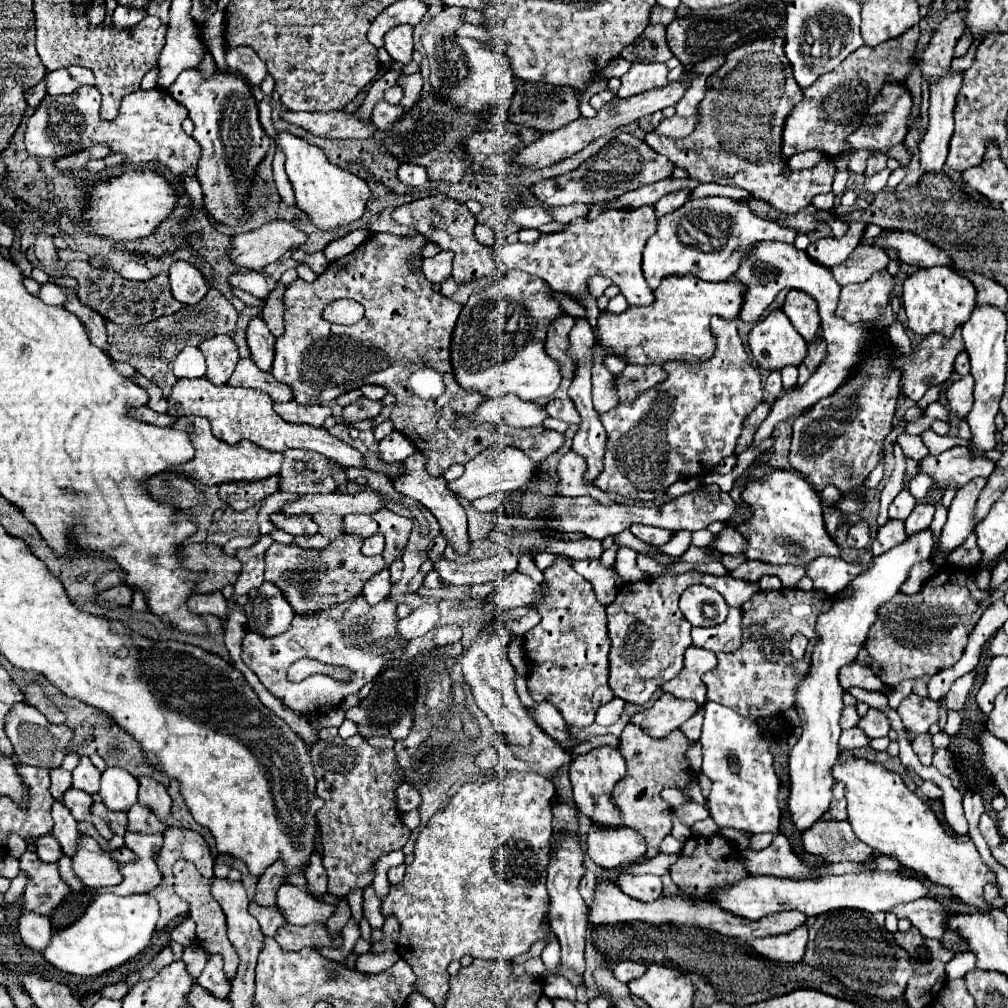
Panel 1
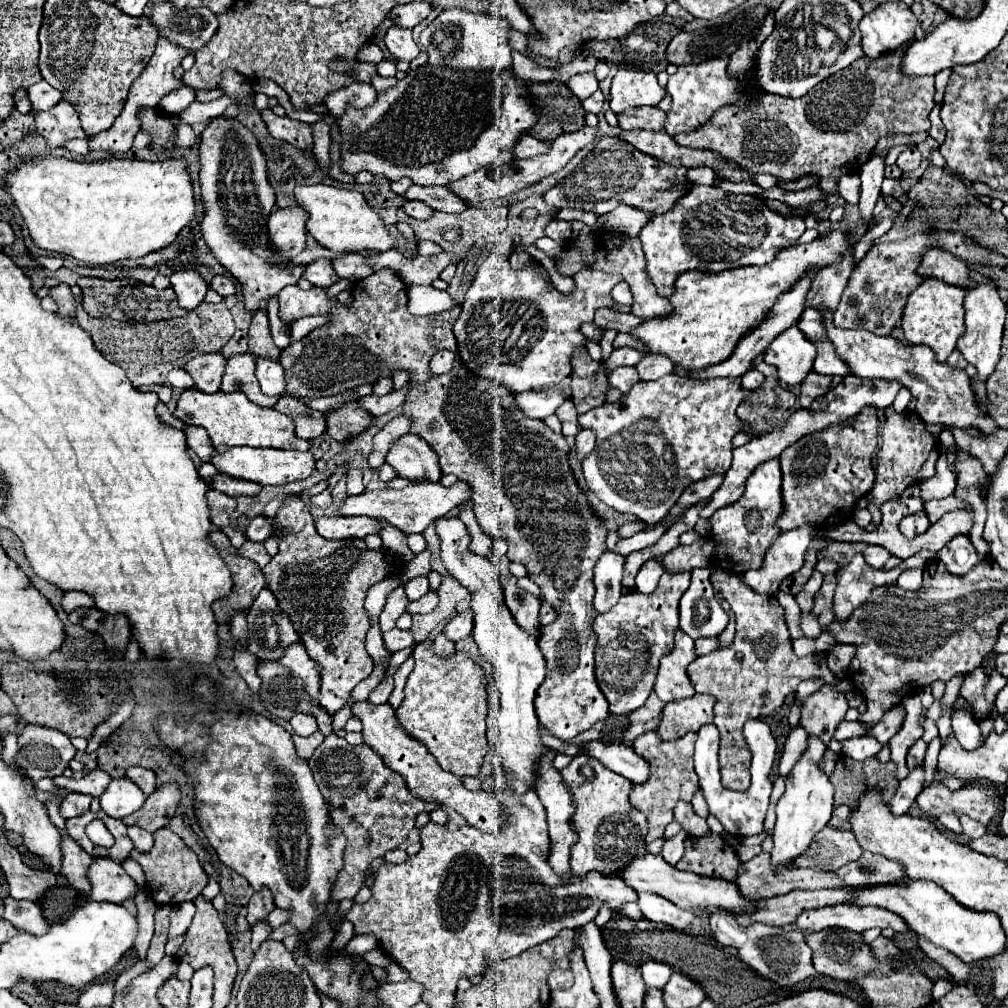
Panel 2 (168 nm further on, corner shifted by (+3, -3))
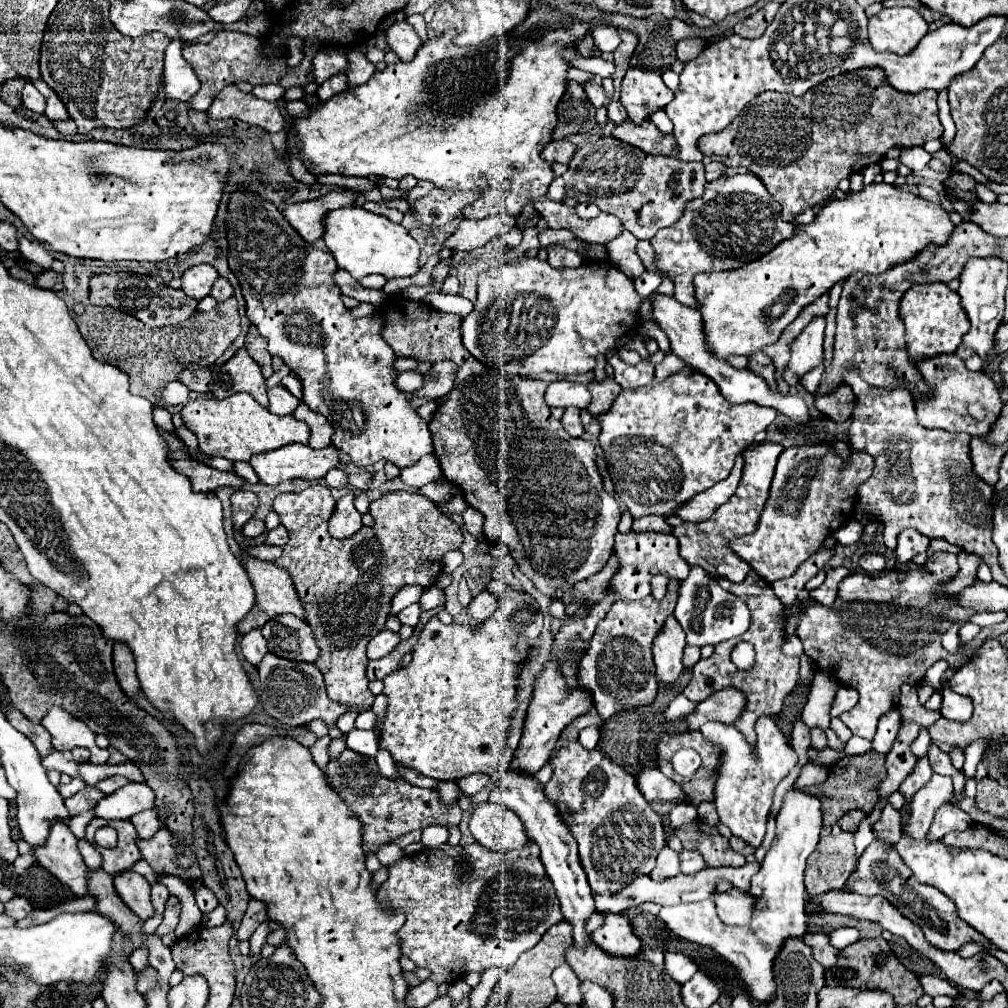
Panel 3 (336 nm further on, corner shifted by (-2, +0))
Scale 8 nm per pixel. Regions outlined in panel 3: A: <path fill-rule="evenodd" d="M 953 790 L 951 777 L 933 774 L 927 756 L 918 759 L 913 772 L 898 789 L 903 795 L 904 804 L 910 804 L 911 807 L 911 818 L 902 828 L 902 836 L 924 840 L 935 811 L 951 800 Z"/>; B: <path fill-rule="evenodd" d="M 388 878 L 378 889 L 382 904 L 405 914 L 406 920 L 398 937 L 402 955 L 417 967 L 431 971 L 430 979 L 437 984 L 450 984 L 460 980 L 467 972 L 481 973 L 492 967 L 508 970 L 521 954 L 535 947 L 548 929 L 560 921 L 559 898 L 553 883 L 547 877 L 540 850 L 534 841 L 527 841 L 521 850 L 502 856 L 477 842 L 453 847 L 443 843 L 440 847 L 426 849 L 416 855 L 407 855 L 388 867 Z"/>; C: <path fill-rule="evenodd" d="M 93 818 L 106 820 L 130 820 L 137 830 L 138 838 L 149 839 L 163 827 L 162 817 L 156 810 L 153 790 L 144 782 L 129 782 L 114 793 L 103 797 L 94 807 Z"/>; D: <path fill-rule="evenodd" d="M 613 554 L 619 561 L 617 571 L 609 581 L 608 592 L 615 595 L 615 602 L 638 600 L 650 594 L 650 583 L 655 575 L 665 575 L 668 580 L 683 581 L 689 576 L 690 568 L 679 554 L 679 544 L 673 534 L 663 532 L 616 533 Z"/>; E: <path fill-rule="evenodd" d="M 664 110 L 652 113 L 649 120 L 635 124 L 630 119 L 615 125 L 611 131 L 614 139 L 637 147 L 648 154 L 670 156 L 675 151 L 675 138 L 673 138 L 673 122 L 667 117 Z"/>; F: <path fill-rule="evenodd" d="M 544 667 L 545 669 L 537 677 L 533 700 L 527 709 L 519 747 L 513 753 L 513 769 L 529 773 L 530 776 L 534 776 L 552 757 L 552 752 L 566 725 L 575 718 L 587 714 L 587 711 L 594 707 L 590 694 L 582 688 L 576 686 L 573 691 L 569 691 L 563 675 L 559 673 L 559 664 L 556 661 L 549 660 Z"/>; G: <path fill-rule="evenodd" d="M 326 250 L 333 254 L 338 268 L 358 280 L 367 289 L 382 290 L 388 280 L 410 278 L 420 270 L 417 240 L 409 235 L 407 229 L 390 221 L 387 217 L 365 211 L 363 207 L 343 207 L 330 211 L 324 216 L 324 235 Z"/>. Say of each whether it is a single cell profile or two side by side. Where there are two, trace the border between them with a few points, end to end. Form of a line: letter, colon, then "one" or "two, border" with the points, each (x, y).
A: two, border (934, 774), (912, 796), (910, 804)
B: one
C: two, border (155, 808), (145, 809), (135, 814), (130, 820)
D: one
E: two, border (649, 120), (663, 134), (671, 134)
F: one
G: two, border (387, 280), (381, 274), (371, 273), (366, 274), (358, 281)

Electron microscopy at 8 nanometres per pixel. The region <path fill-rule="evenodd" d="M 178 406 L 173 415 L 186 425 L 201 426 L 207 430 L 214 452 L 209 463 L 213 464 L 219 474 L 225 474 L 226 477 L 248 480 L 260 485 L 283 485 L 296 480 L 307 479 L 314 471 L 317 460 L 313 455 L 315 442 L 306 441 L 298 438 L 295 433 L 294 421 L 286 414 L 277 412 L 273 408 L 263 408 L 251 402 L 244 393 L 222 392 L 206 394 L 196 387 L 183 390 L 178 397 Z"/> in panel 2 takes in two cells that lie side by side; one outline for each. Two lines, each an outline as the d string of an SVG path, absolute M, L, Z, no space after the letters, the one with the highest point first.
M196 387L183 390L178 397L178 406L173 415L186 425L201 426L207 430L212 446L218 452L226 452L234 447L277 448L281 450L311 451L315 442L298 438L294 421L286 414L273 408L263 408L251 402L244 393L222 392L206 394Z
M234 447L226 452L214 449L209 463L213 464L219 474L226 477L248 480L260 485L283 485L296 480L307 479L314 471L317 460L311 451L281 450L277 448Z

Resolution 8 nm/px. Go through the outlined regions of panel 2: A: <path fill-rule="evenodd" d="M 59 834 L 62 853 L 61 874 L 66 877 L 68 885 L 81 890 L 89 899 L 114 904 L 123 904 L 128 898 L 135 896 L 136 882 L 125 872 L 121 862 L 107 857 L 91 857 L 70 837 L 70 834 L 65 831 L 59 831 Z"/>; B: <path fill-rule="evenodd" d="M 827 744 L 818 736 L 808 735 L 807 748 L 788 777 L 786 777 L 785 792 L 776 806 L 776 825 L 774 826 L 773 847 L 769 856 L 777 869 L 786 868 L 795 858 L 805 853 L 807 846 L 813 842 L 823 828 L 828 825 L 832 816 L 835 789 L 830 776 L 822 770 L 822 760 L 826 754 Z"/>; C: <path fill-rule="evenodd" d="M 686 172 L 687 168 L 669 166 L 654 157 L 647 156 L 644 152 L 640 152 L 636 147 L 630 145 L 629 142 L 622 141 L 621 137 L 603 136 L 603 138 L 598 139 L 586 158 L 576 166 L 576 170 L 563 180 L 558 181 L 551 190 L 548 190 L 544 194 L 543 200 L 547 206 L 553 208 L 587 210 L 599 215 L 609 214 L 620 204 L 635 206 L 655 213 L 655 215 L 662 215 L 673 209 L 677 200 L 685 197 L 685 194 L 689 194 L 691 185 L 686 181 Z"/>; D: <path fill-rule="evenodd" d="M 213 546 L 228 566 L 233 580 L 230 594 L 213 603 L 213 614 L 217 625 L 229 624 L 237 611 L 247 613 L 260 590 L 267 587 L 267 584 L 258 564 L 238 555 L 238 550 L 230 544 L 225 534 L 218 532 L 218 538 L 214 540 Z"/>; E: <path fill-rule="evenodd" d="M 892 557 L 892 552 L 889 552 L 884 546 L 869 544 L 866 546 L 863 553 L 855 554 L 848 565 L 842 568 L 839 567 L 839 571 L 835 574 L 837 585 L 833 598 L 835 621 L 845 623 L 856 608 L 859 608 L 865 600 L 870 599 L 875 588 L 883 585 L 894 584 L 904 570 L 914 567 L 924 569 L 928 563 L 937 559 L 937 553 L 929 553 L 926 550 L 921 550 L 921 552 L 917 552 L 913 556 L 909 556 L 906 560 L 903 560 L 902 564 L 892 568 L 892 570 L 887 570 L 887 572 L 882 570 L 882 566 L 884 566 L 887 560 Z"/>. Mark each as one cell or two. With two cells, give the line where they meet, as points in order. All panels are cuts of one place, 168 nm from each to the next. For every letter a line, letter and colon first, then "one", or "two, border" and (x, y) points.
A: two, border (92, 857), (85, 874), (89, 884), (88, 897)
B: one
C: one
D: one
E: two, border (863, 553), (862, 556), (869, 565), (881, 569)

